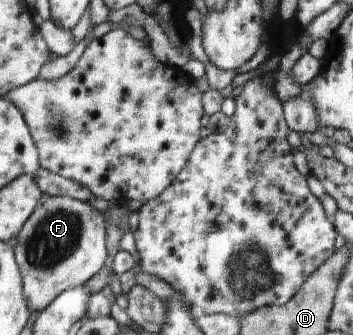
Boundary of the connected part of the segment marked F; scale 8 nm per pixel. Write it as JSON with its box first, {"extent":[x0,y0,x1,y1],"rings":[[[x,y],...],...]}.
{"extent":[17,196,110,311],"rings":[[[51,196],[37,208],[18,236],[17,261],[25,276],[25,295],[31,311],[46,310],[63,292],[85,286],[106,266],[110,256],[108,224],[103,210],[70,196]]]}

